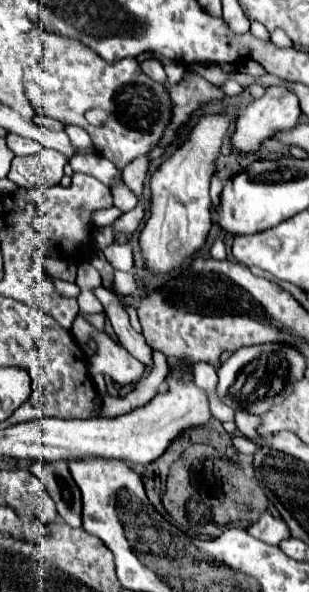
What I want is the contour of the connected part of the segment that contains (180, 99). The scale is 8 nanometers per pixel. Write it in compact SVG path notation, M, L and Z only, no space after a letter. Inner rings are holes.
M186 71L182 83L174 85L168 89L170 97L172 97L172 103L174 103L174 117L172 117L172 125L168 127L164 139L160 141L158 147L164 147L164 145L170 145L172 143L172 135L174 135L174 129L186 121L194 111L198 111L200 107L212 103L212 101L222 101L224 99L224 91L214 87L212 83L208 83L204 77L198 77L198 75L190 75L190 71Z

